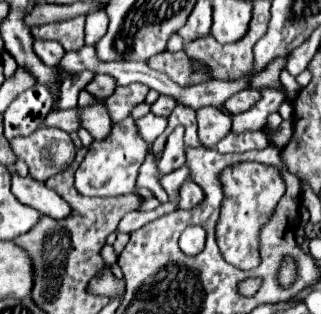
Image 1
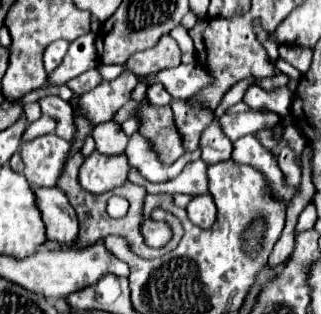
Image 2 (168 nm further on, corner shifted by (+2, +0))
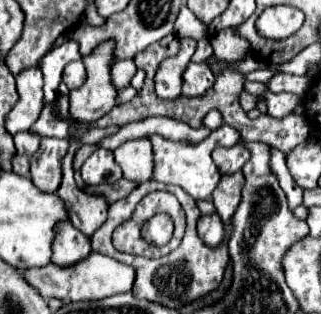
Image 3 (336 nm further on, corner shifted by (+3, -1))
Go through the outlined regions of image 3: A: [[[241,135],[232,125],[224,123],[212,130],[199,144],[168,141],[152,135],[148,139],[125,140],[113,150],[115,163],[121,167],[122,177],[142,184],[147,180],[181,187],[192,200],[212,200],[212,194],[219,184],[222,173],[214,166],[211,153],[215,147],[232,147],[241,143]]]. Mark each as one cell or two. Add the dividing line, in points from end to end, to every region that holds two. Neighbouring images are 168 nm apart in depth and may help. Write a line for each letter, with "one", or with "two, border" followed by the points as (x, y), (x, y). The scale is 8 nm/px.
A: two, border (148, 139), (151, 146), (153, 164), (150, 179)

